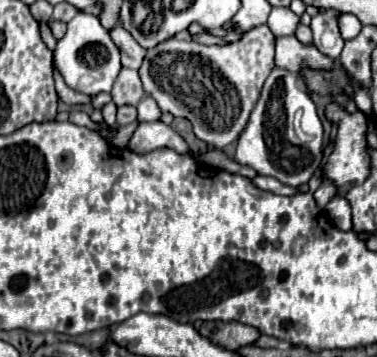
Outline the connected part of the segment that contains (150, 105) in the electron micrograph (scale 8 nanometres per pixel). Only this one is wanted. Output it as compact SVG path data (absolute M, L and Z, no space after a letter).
M145 96L145 98L139 102L137 112L139 112L139 122L155 122L155 120L159 120L159 116L161 116L159 106L157 106L155 100L149 98L149 96Z

